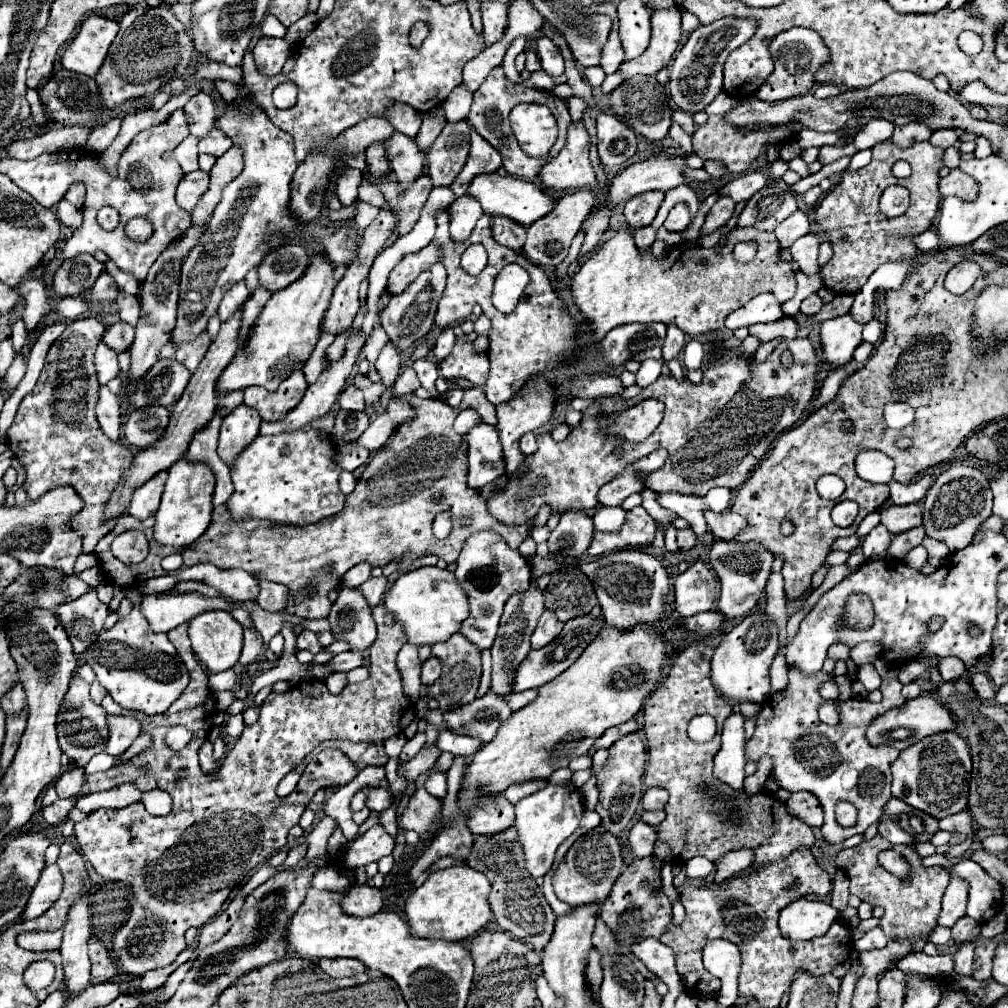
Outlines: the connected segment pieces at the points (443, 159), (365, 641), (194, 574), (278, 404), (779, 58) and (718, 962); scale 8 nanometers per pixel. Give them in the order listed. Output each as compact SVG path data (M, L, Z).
M457 122L447 128L433 142L427 152L429 176L433 186L451 186L469 156L469 124Z
M339 588L339 598L333 602L329 622L335 640L351 642L353 652L365 652L377 636L371 606L359 588Z
M195 564L195 566L183 568L179 578L205 582L207 586L235 600L257 600L259 596L259 584L251 574L243 570L219 570L213 564Z
M295 372L293 376L289 376L289 380L281 382L277 392L259 394L259 388L247 388L245 404L257 410L263 420L281 420L301 402L307 386L309 384L305 376L301 372Z
M791 28L789 32L781 32L781 36L775 36L775 40L771 42L769 50L771 50L775 68L773 74L763 82L763 86L755 94L765 102L777 102L777 100L809 94L809 90L815 84L815 72L823 64L827 64L831 56L823 38L809 28Z
M709 940L703 948L703 964L721 980L717 1002L723 1006L733 1006L737 1000L737 976L741 968L739 948L729 940Z

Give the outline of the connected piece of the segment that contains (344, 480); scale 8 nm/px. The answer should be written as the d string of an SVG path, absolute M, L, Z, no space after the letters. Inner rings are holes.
M341 472L339 486L341 486L341 492L343 494L351 494L353 488L355 488L355 484L357 484L357 478L355 478L353 472Z

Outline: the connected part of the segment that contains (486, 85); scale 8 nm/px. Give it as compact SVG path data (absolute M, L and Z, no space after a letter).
M501 66L493 68L493 72L487 76L487 80L481 84L481 88L473 94L473 106L471 106L471 112L469 112L469 118L467 118L469 124L471 124L473 128L477 128L477 132L501 154L505 170L507 170L509 174L521 176L521 178L525 178L525 180L531 180L531 178L537 176L537 172L539 172L541 166L543 166L543 160L529 158L529 156L519 148L519 142L517 142L517 138L513 136L513 130L511 130L511 126L509 126L509 112L511 112L513 106L523 104L523 102L529 102L529 100L533 100L533 102L537 102L537 104L543 104L543 106L549 106L551 112L555 114L557 124L559 124L559 138L557 138L557 142L555 142L555 154L553 154L553 156L557 156L557 152L559 152L559 150L565 146L565 142L567 142L567 126L569 126L569 122L571 122L565 100L557 98L553 92L543 92L543 90L533 90L533 88L519 86L519 84L511 84L511 82L505 78L505 74L501 72Z

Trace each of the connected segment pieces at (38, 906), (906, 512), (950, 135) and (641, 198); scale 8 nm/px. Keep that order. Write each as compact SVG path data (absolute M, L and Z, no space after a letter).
M51 864L41 874L37 888L33 888L33 898L29 898L29 904L27 904L21 920L31 920L31 918L37 918L43 912L47 912L59 898L61 890L63 890L63 874L57 864Z
M907 504L907 506L891 506L887 510L881 510L881 524L891 534L901 534L911 528L921 526L921 506L919 504Z
M935 130L929 142L931 142L933 146L939 146L939 148L955 146L955 142L957 142L957 132L955 132L955 130Z
M648 191L633 196L625 204L623 216L625 216L625 220L631 228L631 234L633 234L633 230L649 226L653 222L653 218L655 218L664 198L665 194L661 191Z

